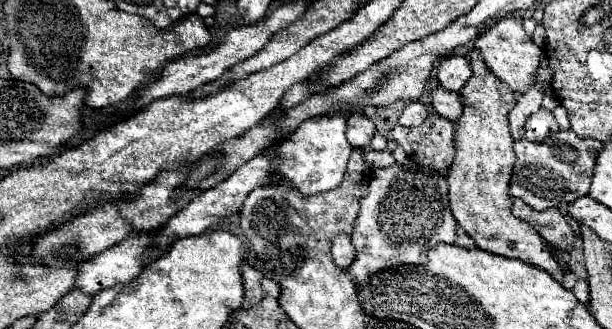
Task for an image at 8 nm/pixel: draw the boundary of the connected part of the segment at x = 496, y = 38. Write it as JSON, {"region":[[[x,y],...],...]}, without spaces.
{"region":[[[503,18],[495,26],[491,26],[487,32],[483,32],[475,40],[475,48],[481,52],[485,64],[491,68],[491,72],[501,78],[505,84],[511,86],[515,92],[527,90],[531,82],[535,82],[535,70],[539,68],[539,56],[541,48],[535,46],[535,42],[525,34],[523,30],[523,18]]]}

